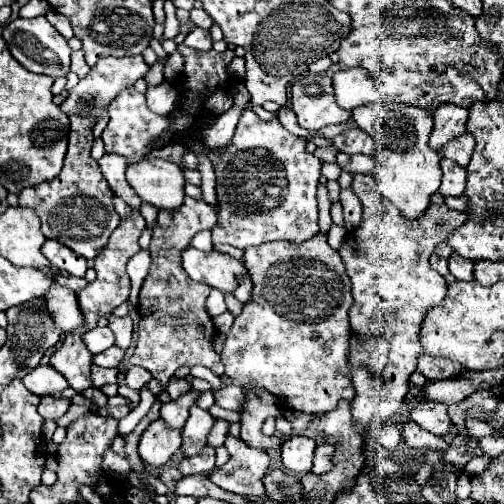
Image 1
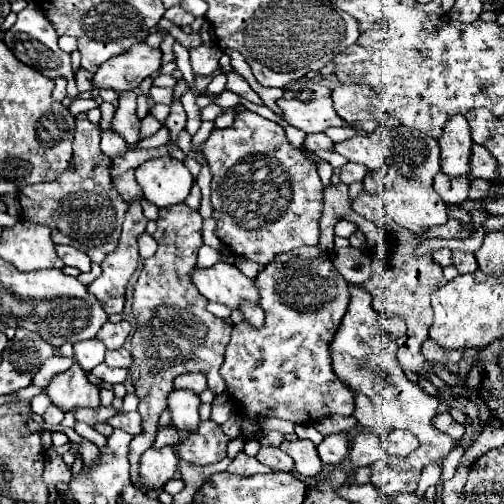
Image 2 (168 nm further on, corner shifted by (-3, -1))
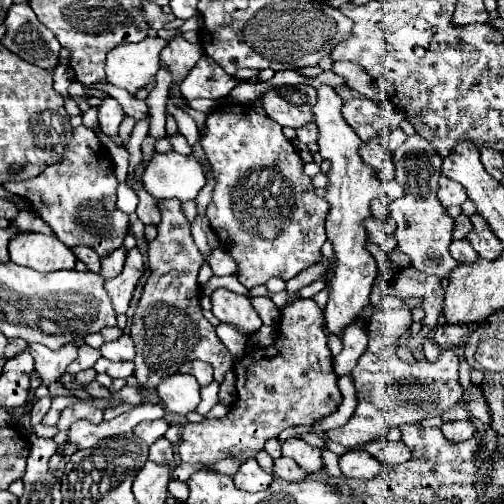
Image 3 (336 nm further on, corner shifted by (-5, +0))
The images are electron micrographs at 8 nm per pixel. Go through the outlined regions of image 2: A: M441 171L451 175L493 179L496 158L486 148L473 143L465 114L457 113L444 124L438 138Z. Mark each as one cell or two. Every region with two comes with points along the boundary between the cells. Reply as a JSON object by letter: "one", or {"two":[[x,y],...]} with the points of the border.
{"A":{"two":[[473,143],[468,158],[469,175]]}}

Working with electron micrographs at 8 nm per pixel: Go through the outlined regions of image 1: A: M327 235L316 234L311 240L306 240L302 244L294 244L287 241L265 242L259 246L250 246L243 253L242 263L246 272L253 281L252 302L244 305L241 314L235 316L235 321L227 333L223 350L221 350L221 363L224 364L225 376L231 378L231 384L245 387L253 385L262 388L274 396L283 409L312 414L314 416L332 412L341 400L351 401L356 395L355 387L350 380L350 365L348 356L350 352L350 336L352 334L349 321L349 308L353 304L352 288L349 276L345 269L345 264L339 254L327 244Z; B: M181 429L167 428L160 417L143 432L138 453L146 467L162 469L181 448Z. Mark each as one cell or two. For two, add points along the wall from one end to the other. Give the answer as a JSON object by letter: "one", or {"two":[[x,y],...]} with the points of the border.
{"A":"one","B":"one"}

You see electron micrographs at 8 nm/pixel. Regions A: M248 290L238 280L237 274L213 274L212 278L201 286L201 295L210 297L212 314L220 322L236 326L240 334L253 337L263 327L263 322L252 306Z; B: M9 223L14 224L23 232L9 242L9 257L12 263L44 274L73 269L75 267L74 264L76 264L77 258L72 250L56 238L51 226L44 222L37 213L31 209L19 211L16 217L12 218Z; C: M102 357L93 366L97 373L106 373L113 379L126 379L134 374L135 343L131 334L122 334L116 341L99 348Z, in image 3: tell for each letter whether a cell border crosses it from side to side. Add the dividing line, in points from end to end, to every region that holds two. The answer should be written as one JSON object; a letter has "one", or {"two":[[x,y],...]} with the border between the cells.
{"A":{"two":[[247,295],[225,287],[218,287],[210,296]]},"B":{"two":[[23,233],[38,231],[54,235]]},"C":{"two":[[102,357],[105,356],[112,360],[129,359],[132,361]]}}

